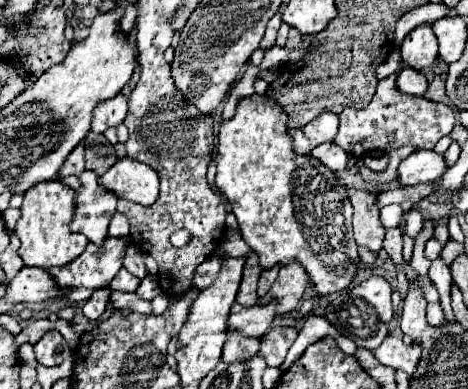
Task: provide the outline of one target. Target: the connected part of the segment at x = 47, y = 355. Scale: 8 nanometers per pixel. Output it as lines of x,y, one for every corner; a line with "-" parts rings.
57,330
47,332
37,344
35,344
35,356
37,362
43,366
59,366
65,358
69,358
73,352
67,346
65,338

